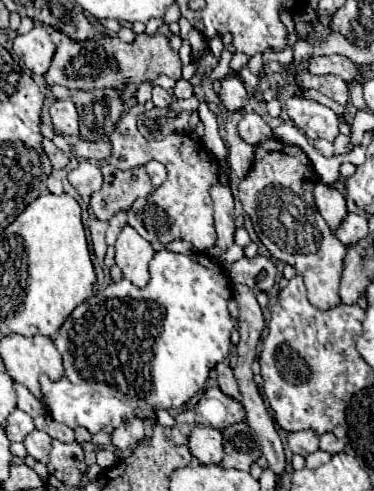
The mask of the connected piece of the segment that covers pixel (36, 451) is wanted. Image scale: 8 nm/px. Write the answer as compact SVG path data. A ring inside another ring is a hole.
M36 429L24 439L24 445L26 445L30 457L34 457L36 461L48 465L48 453L50 453L50 445L52 445L52 439L50 439L48 433Z

